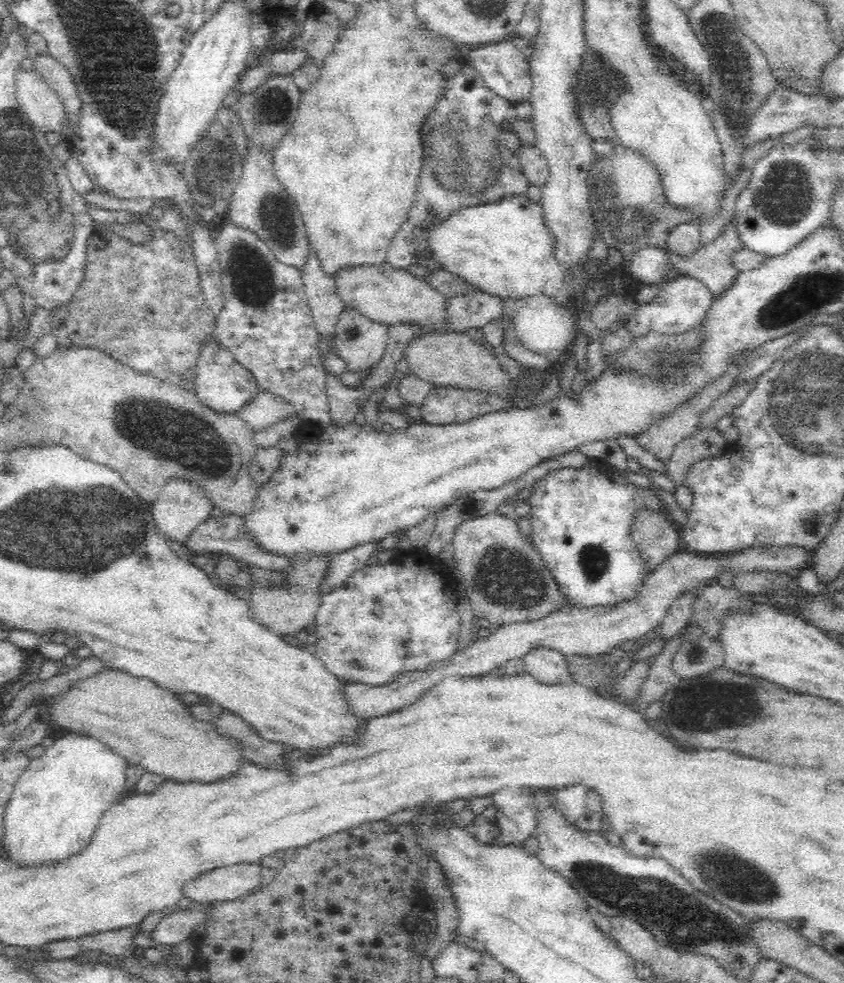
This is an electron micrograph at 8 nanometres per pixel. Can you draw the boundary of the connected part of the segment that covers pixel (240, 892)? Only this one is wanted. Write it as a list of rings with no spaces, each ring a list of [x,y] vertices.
[[[258,862],[222,866],[188,880],[183,894],[197,903],[229,901],[250,894],[261,887]]]

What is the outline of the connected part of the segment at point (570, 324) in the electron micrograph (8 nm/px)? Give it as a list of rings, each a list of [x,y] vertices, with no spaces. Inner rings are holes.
[[[544,294],[526,296],[518,300],[503,297],[502,299],[507,321],[512,324],[527,348],[534,352],[542,352],[551,362],[557,362],[561,354],[568,352],[575,335],[573,309],[559,305]]]

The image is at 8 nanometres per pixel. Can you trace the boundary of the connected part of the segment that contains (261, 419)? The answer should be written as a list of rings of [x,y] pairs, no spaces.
[[[264,391],[258,397],[256,397],[250,405],[246,406],[246,408],[244,408],[244,410],[238,414],[238,416],[242,417],[246,422],[249,422],[253,430],[264,430],[265,428],[272,426],[272,424],[276,424],[276,422],[282,422],[282,420],[292,420],[292,418],[296,418],[296,416],[303,418],[302,416],[299,416],[299,412],[297,412],[294,404],[291,404],[283,397],[272,394],[268,391]]]

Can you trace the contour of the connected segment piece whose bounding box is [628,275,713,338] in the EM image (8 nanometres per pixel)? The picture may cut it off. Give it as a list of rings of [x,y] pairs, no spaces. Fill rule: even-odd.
[[[684,275],[671,284],[666,284],[650,302],[642,303],[628,319],[630,319],[631,328],[635,331],[637,338],[640,333],[646,332],[650,328],[655,328],[663,334],[686,332],[690,326],[704,320],[704,316],[706,316],[712,302],[712,295],[706,286],[696,278]]]

